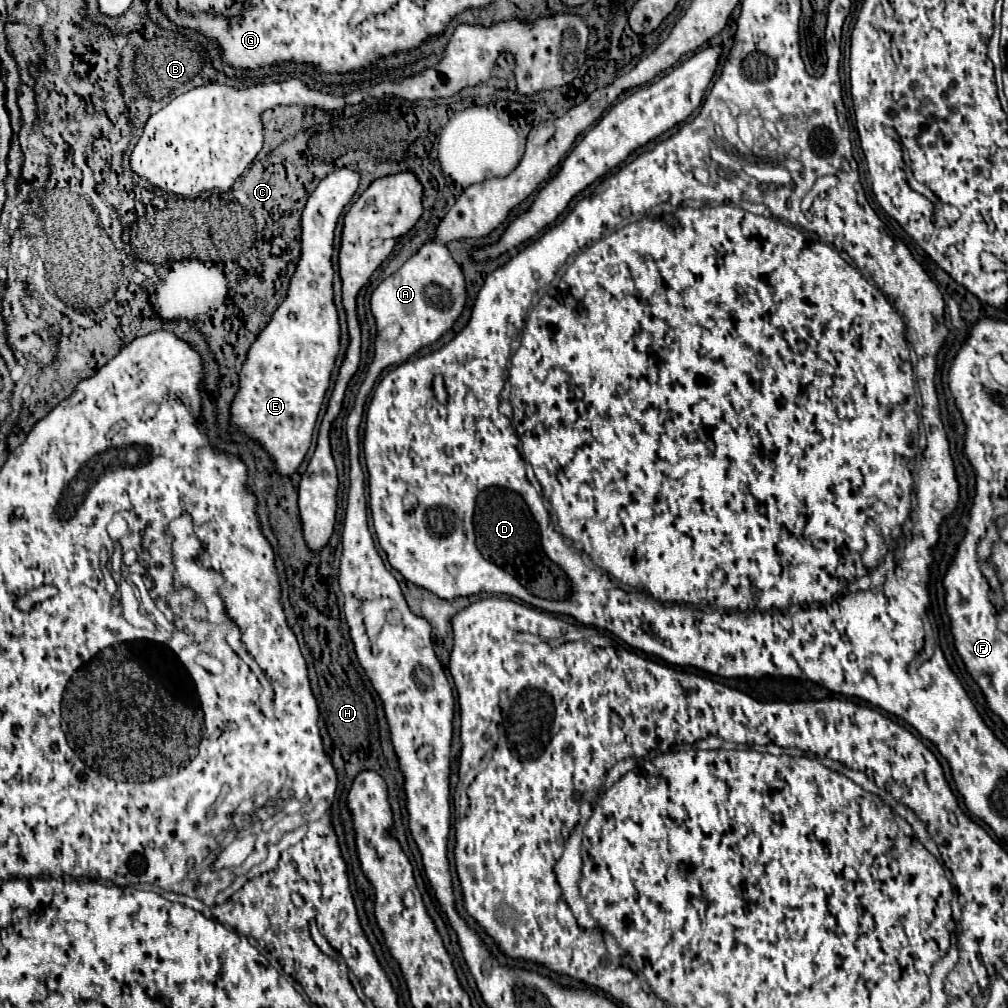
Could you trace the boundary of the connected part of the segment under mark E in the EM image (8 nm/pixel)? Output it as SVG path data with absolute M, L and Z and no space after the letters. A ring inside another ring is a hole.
M341 168L325 176L315 192L309 196L307 206L301 216L303 234L301 234L301 260L297 264L295 276L291 278L289 292L283 300L283 304L273 312L271 322L265 326L265 330L257 336L255 344L251 346L247 360L243 364L241 376L239 376L239 392L231 406L233 416L233 428L243 430L251 434L255 440L263 442L269 450L271 458L277 464L277 472L291 476L299 464L303 462L317 416L321 412L325 394L329 390L331 374L335 368L335 360L339 354L339 340L341 340L341 326L339 326L339 314L333 298L333 240L335 240L335 226L339 216L343 214L345 206L351 202L353 194L359 188L359 172L351 168Z

